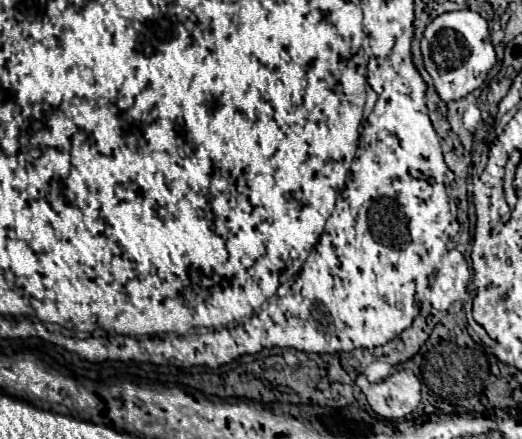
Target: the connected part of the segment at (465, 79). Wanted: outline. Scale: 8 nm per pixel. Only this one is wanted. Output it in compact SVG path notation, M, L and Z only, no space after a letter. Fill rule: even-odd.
M461 10L461 12L445 12L437 16L423 34L421 52L427 72L433 78L437 94L449 102L459 100L479 88L487 78L489 70L495 66L497 56L491 44L489 24L477 12Z

